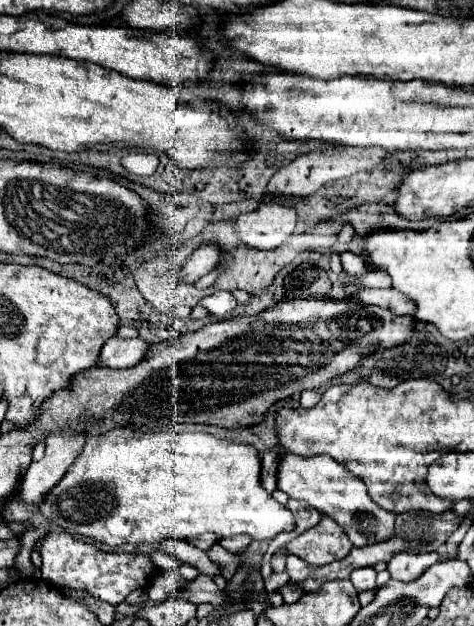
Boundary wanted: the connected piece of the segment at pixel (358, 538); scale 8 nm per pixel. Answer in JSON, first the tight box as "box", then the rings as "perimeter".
{"box":[278,453,396,547],"perimeter":[[[294,453],[282,455],[282,461],[278,465],[278,489],[284,491],[288,497],[304,501],[306,505],[318,509],[322,515],[334,519],[340,527],[344,527],[346,535],[356,547],[368,545],[370,541],[380,543],[394,537],[396,515],[378,507],[370,499],[362,479],[356,479],[354,473],[344,469],[328,455],[316,455],[316,457],[298,457]]]}

